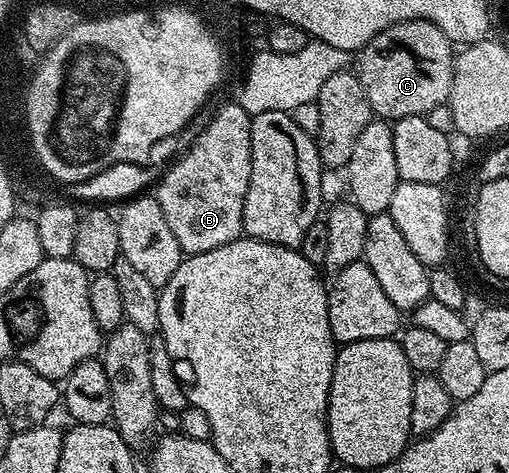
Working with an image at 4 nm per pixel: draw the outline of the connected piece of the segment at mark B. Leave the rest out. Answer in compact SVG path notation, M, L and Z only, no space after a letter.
M231 103L221 111L219 109L205 127L204 133L186 150L187 154L181 159L179 157L157 181L159 190L155 189L153 196L161 203L161 211L165 211L169 231L173 231L173 239L177 239L184 254L213 251L231 241L240 240L243 233L245 195L249 191L251 178L251 118L252 114L237 103Z

